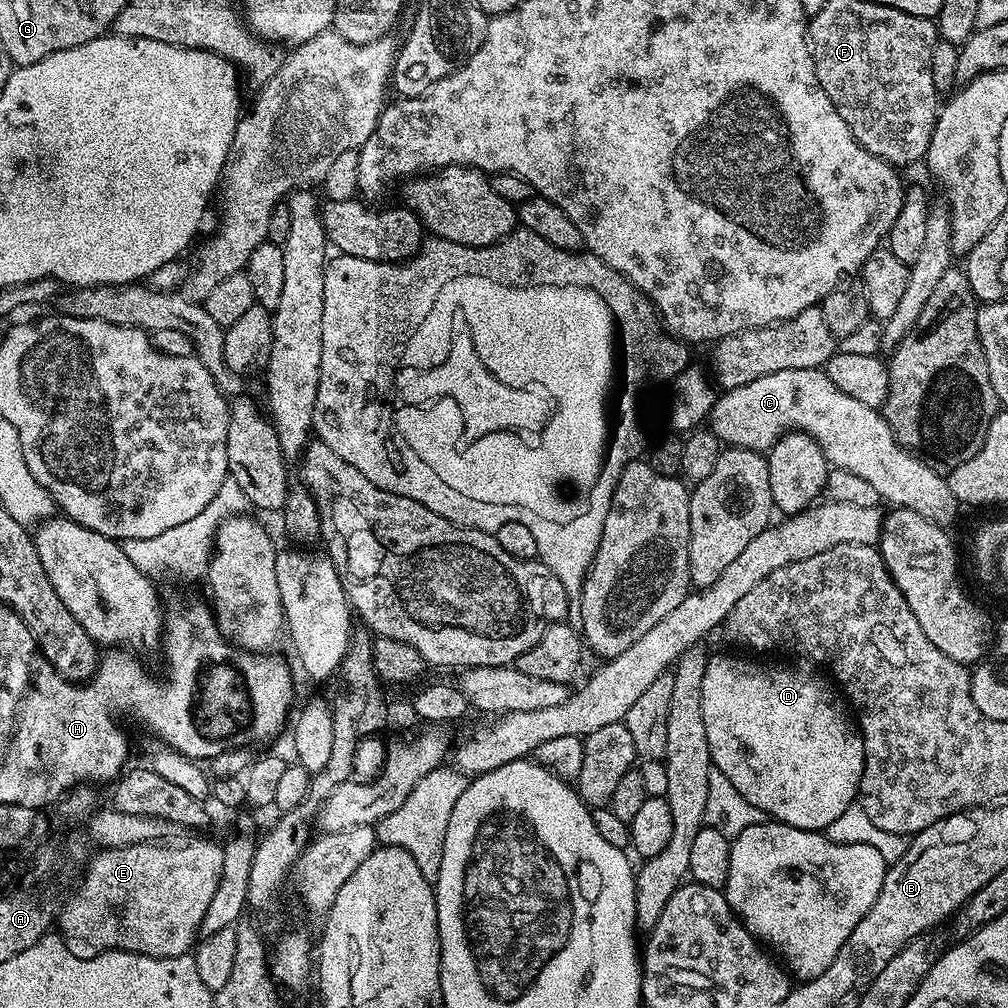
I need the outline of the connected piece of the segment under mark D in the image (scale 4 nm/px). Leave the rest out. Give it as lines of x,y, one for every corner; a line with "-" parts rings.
715,656
709,659
704,675
704,721
706,722
706,742
710,746
712,767
726,774
734,790
746,798
746,802
766,806
769,813
776,812
775,819
790,822
796,828
804,828
809,834
817,830
827,830
831,823
857,799
860,779
864,773
864,738
860,735
845,697
838,691
837,685
823,671
812,666
795,668
795,663
784,662
781,668
767,668
764,664
755,664
752,660
743,660
740,656

